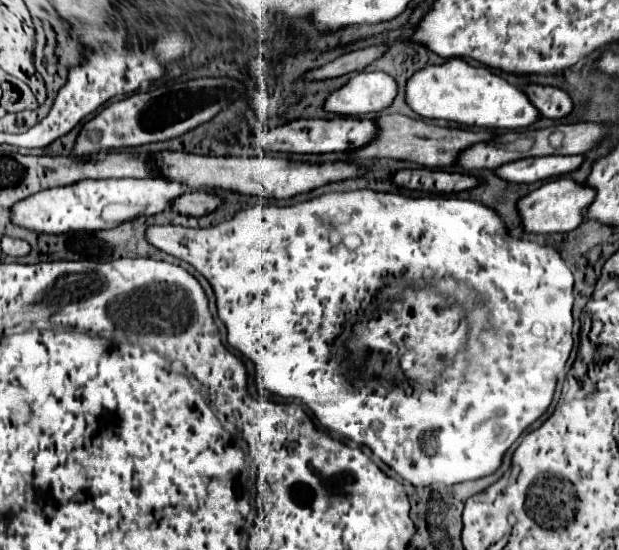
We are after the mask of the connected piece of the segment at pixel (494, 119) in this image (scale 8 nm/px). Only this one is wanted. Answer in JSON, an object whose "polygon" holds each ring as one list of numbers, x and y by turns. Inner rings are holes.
{"polygon":[[451,58,443,64,427,66,415,72,407,82,407,104,425,118,451,120,479,128,527,128,541,114,531,100,501,76,483,66,471,66,463,58]]}

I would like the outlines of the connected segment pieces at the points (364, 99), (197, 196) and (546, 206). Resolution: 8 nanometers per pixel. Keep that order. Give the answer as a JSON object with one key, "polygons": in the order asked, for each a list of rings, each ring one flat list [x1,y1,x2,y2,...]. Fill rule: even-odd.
{"polygons":[[[359,72,327,98,325,108,345,116,381,112,393,104,397,90,397,80,385,72]],[[197,190,197,192,181,194,179,198,175,198,173,210,183,216,205,216,205,214,213,212,219,204,221,204,221,200,215,194]],[[559,178,543,184,529,196,521,198,519,202,519,214,523,220,523,226,527,232,535,234,551,234,551,232,569,232,575,230,585,222,585,212,595,200,595,188,579,184,571,178]]]}

